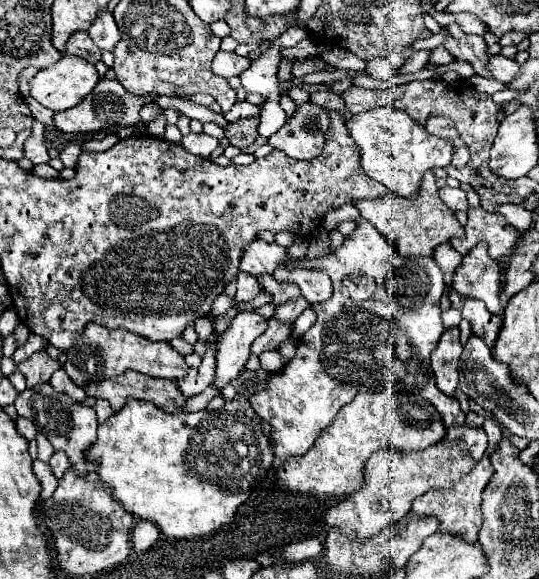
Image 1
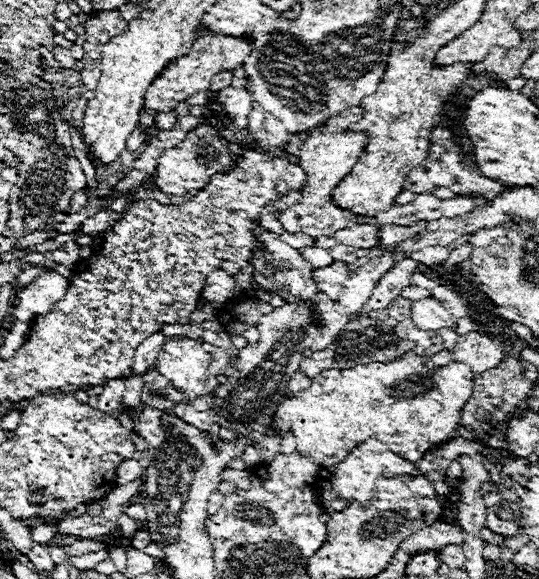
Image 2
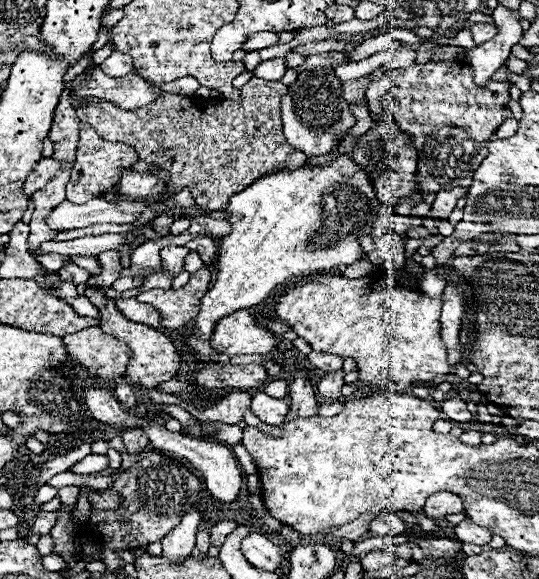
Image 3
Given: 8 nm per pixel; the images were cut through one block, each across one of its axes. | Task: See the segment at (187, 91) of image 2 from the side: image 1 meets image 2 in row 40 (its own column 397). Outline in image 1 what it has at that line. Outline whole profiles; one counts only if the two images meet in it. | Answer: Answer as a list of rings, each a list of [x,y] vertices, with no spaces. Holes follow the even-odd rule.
[[[426,172],[422,182],[420,182],[420,190],[418,196],[414,200],[410,198],[402,198],[394,192],[386,192],[380,198],[360,198],[352,202],[360,216],[364,220],[368,220],[378,232],[384,234],[384,238],[396,246],[396,250],[402,256],[432,256],[434,248],[450,238],[460,238],[464,228],[460,226],[460,222],[456,220],[454,212],[440,200],[438,196],[438,186],[436,186],[436,176],[434,172]]]

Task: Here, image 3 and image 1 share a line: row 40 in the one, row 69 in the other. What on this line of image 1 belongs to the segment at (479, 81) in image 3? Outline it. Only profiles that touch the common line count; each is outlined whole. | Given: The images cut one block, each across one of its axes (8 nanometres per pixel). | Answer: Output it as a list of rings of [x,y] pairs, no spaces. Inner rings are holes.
[[[498,54],[498,56],[492,56],[492,58],[490,58],[488,70],[490,70],[492,78],[496,78],[496,80],[508,84],[508,82],[512,82],[514,76],[518,74],[520,64],[514,62],[514,60],[510,60],[510,58],[504,58],[504,56]]]

